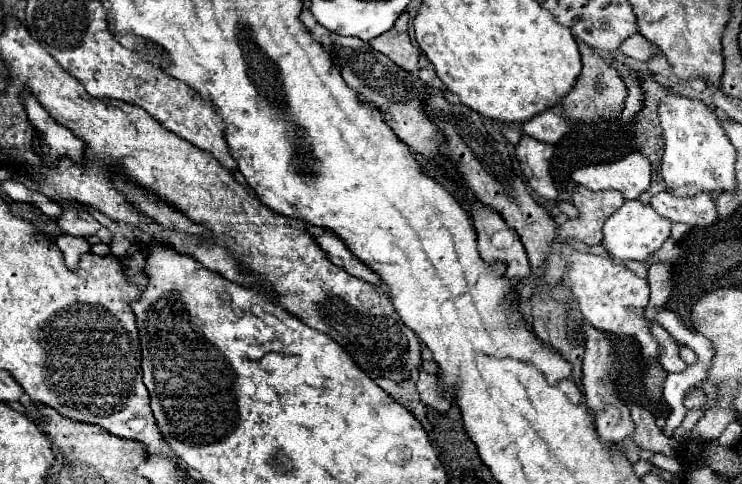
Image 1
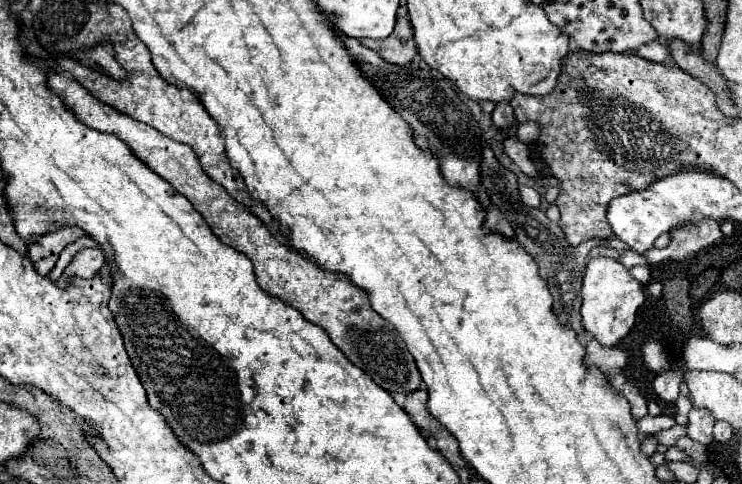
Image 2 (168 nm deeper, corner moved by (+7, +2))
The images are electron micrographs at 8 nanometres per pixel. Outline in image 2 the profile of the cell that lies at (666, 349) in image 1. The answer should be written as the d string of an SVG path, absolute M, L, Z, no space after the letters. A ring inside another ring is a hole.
M685 381L680 385L680 394L676 402L677 406L677 423L685 425L687 423L687 413L691 409L691 399L689 398L689 389Z

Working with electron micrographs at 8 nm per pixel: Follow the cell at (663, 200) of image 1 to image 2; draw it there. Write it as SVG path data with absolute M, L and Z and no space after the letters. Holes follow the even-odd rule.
M701 221L701 225L685 225L685 229L673 229L671 241L667 247L661 249L652 248L645 253L647 261L651 265L661 261L685 261L687 257L695 255L703 247L709 247L717 241L721 241L720 224L715 221Z

